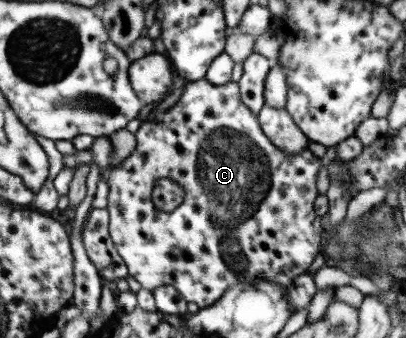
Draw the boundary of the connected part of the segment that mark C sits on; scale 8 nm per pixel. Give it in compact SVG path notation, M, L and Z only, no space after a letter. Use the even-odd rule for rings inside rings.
M202 79L196 82L188 82L181 98L175 106L166 110L159 122L145 122L138 130L137 148L132 152L128 159L124 159L120 166L114 168L108 174L108 186L110 186L109 204L107 210L110 214L110 233L120 255L123 255L129 273L144 288L151 293L159 287L174 286L184 296L186 301L199 305L201 310L206 309L219 302L230 286L237 285L238 282L255 282L256 280L268 280L283 288L288 287L297 275L308 273L309 265L314 259L314 254L320 247L320 215L314 211L314 198L317 196L315 182L318 170L321 168L322 160L316 158L308 149L303 149L298 155L288 155L272 140L264 134L263 129L257 119L257 113L250 112L240 98L240 89L237 83L226 83L217 85L210 83L209 80ZM160 178L170 178L178 181L186 188L185 201L182 202L174 211L162 211L157 207L156 198L153 196L157 181ZM244 207L254 207L250 215L244 219Z

